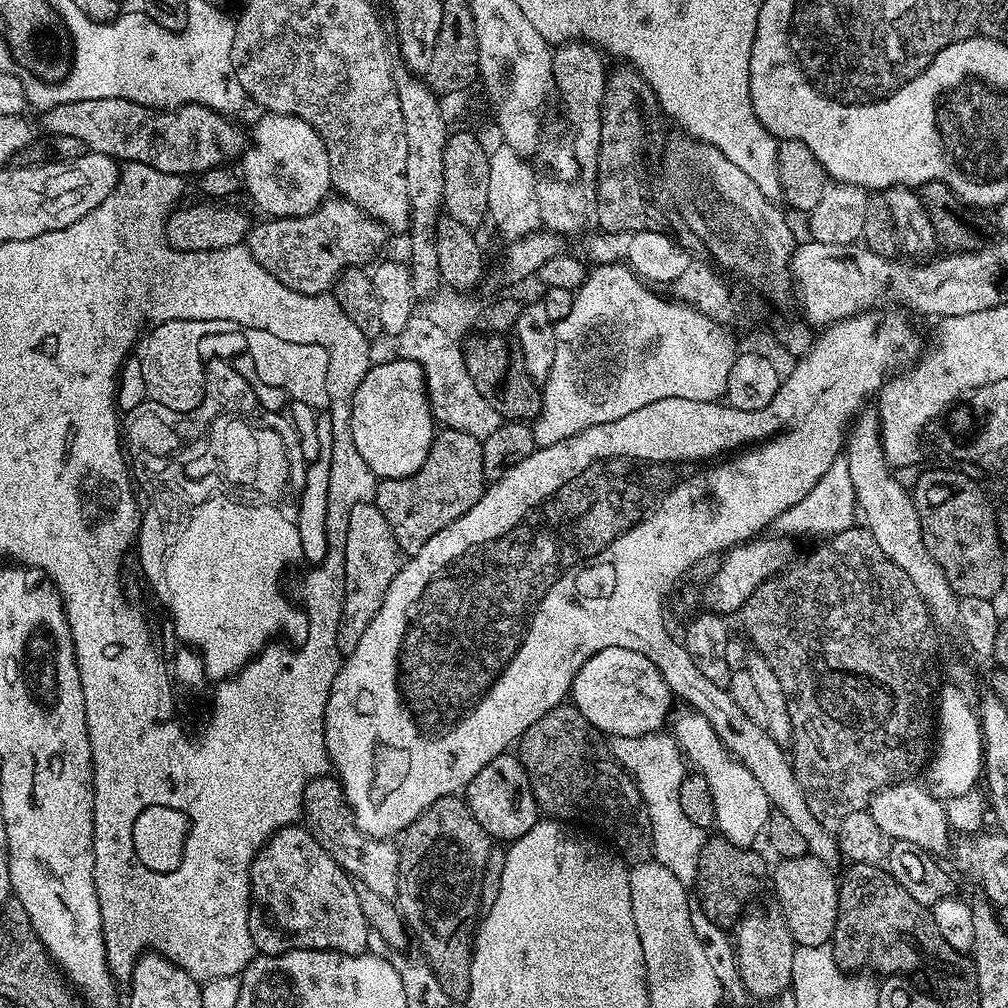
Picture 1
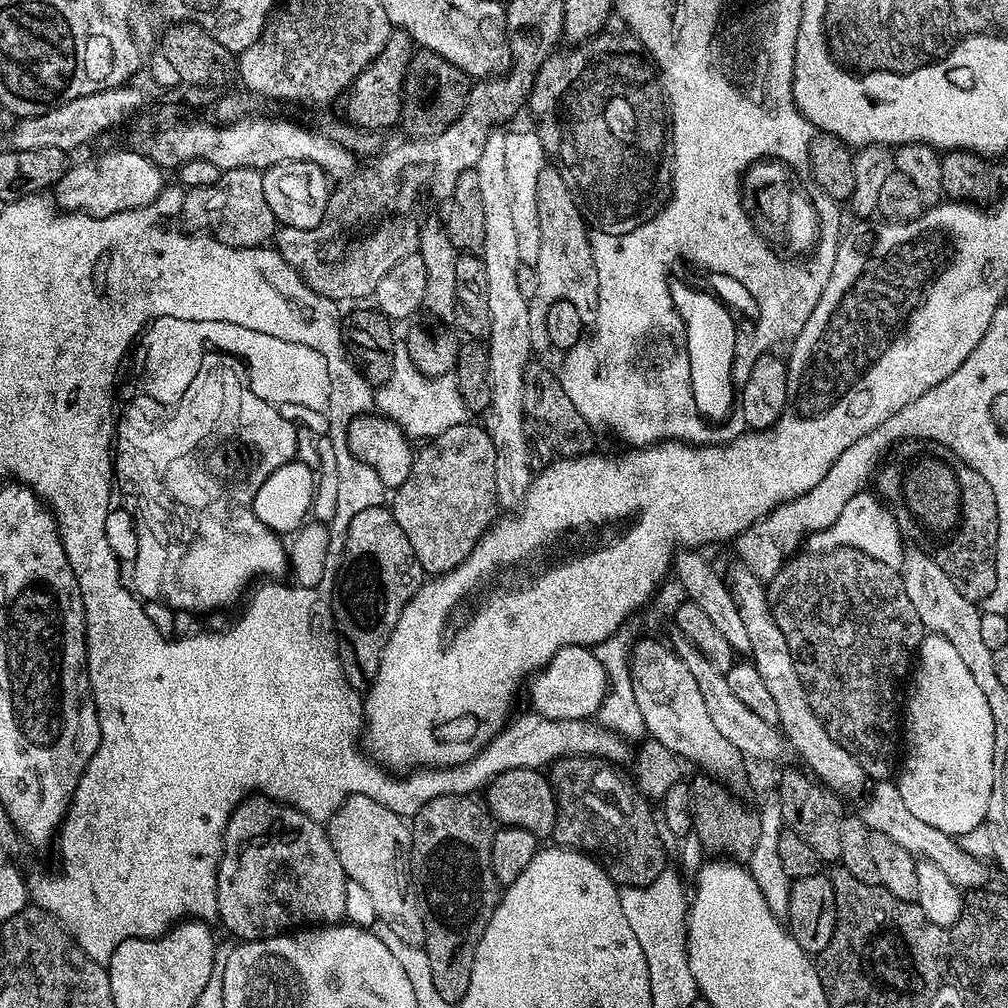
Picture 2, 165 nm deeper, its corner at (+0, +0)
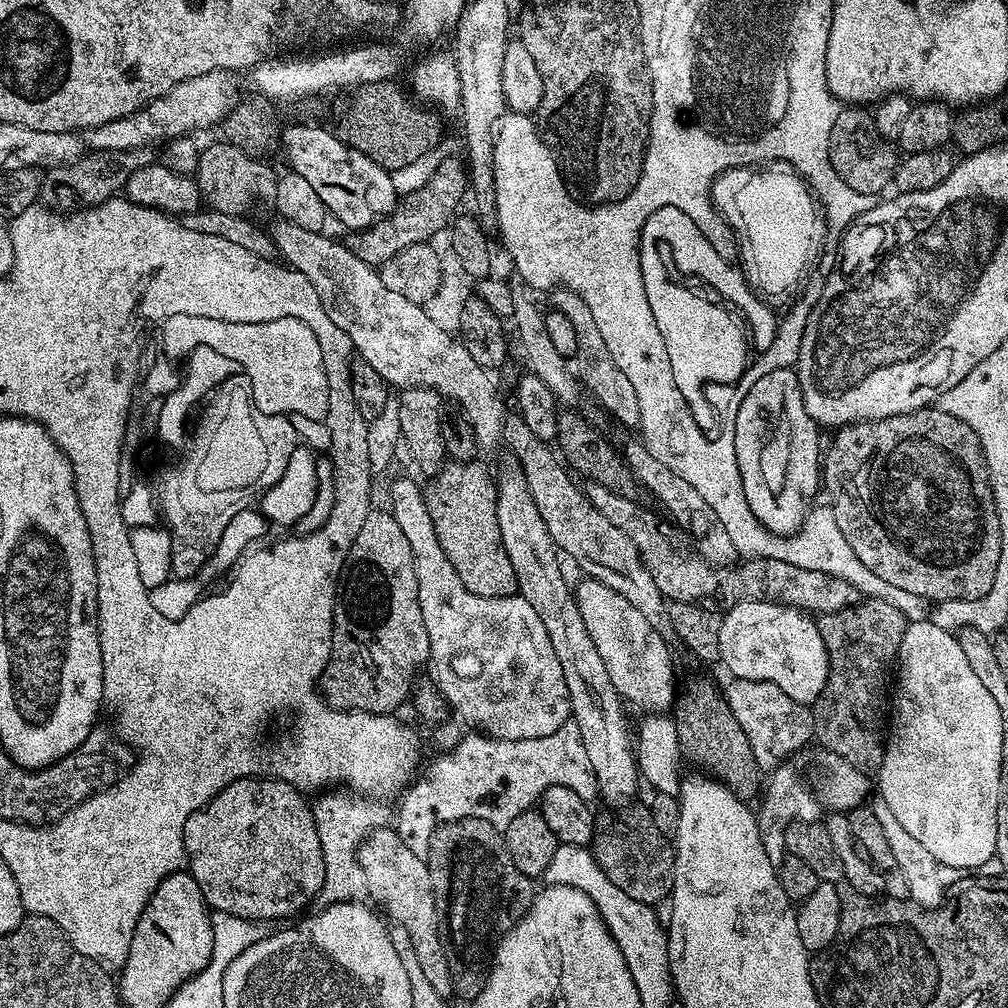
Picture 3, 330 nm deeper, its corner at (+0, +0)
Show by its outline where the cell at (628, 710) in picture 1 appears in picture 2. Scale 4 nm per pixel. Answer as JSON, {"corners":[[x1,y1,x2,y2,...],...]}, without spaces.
{"corners":[[568,644,551,662,531,677,531,711,551,720,586,720,593,717,604,696,609,693,608,676,593,655,593,649,583,644]]}

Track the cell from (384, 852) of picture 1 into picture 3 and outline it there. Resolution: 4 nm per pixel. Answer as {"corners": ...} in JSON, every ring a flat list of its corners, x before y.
{"corners":[[392,826,375,828,361,842,358,855,362,874,366,874,368,896,376,899,384,907,383,915,389,921,397,920,404,927,401,928,403,935,410,938,414,946,414,958,418,958,418,966,422,969,422,975,430,982,430,986,434,986,438,994,451,997,453,991,450,962,442,946,440,915,427,863,410,851]]}

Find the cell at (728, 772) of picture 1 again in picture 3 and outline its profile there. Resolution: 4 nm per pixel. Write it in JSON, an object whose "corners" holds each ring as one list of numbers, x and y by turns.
{"corners":[[584,578,581,581,574,588,576,605,582,614,582,622,586,622,590,642,598,646,598,655,606,666,606,674,610,674,610,682,614,682,614,690,618,690,621,700,629,705,637,704,645,713,667,713,673,707,678,691,672,656,664,641,667,639,656,632,654,626,646,622,646,617,618,594,618,590,610,590,610,586,597,580]]}

